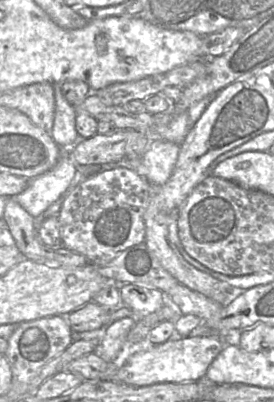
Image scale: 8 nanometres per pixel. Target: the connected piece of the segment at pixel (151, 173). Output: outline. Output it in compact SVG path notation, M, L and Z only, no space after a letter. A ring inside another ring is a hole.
M152 140L141 159L119 162L120 167L129 168L149 181L151 185L162 186L170 178L180 150L180 145L165 140Z

